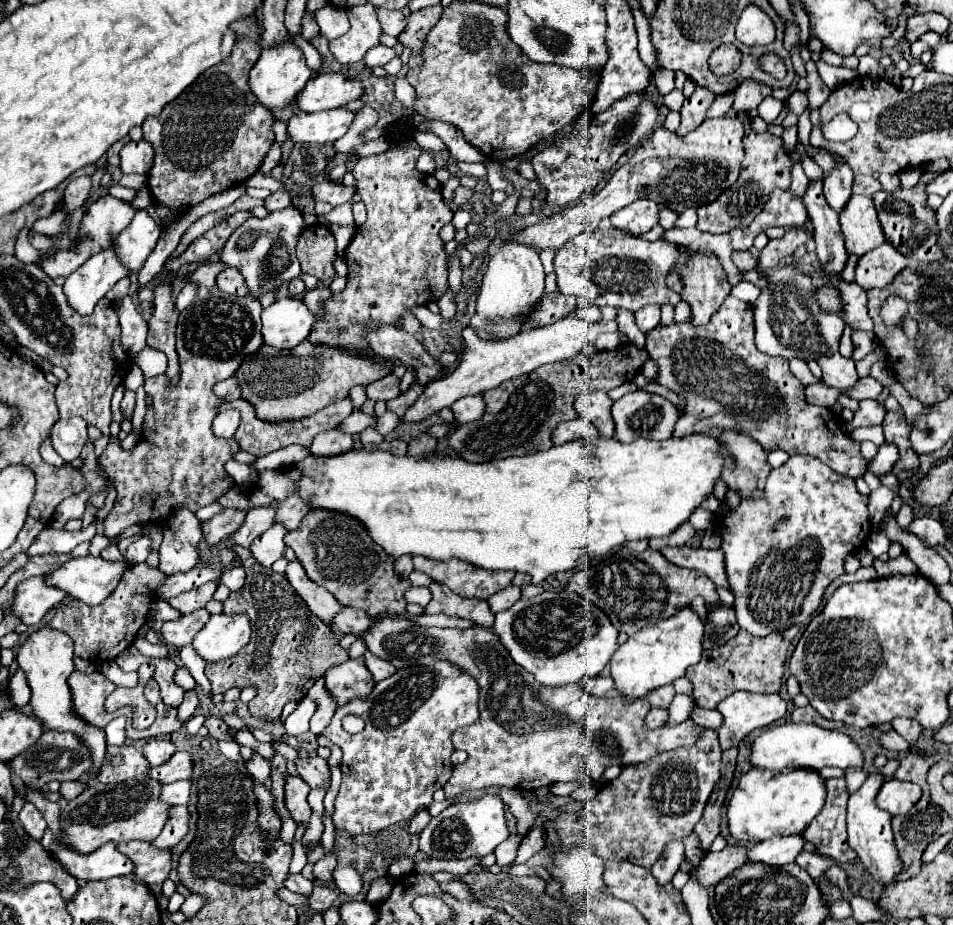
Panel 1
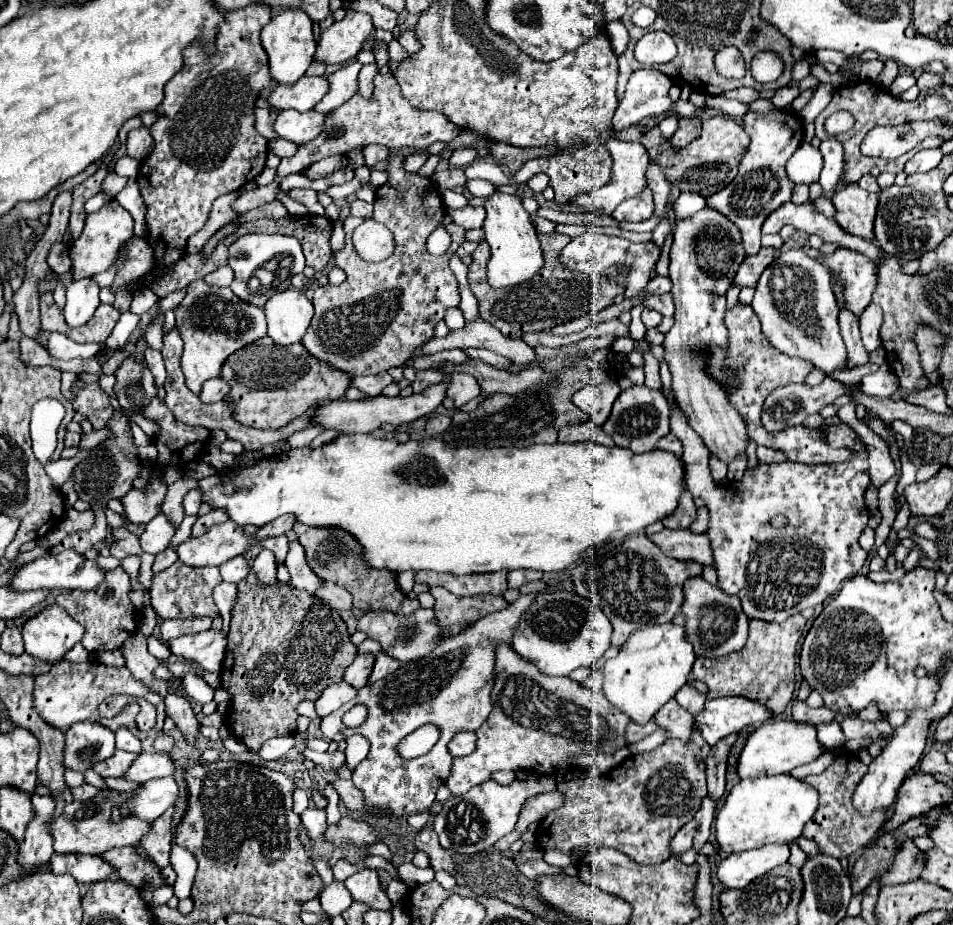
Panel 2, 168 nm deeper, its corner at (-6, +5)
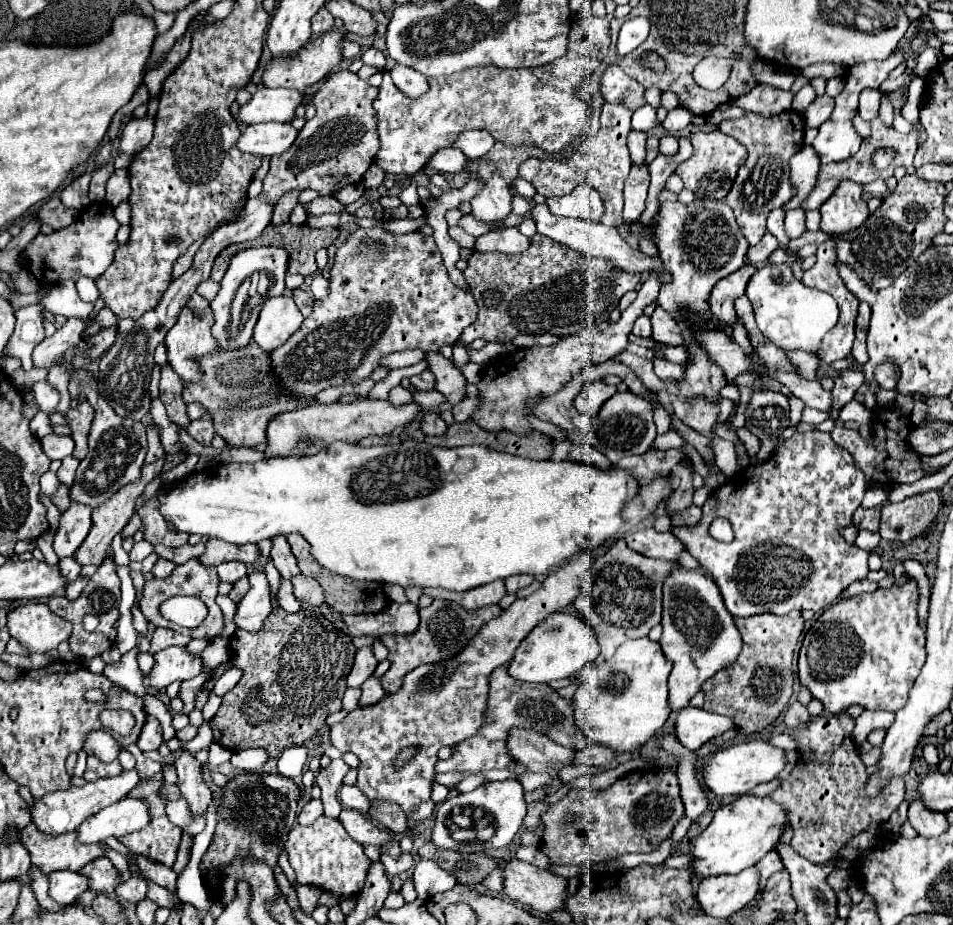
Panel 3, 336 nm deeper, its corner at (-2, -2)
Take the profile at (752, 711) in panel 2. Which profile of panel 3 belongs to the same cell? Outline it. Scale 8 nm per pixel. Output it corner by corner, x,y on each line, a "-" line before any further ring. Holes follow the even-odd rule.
685,707
675,719
675,737
689,751
697,751
709,739
733,729
733,721
725,715
715,715
705,709

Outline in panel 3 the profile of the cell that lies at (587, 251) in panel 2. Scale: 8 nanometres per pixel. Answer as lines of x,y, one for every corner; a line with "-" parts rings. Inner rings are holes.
659,305
653,311
651,339
663,345
671,345
671,347
683,345
683,335
679,335
679,323
675,323
675,319
671,319
671,315
667,315
667,311
663,311

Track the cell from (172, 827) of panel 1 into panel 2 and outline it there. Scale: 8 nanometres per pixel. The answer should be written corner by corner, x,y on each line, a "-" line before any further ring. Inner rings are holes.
167,808
163,816
159,816
151,830
143,836
141,846
145,852
161,866
165,868
169,864
169,850
171,850
171,840
173,840
173,814
175,808

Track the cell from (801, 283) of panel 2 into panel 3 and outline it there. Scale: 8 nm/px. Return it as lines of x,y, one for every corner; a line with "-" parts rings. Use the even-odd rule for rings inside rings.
765,263
749,279
745,295
753,303
757,327
781,349
803,349
807,353
815,353
825,333
833,329
839,319
835,299
823,291
805,287
793,277
789,265

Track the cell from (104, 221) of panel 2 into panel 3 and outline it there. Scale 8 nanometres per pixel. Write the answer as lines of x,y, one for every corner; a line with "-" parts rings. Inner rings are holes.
91,203
87,205
79,219
75,223
71,223
69,227
63,227
59,231
53,231
49,235
39,233
17,257
17,263
21,269
27,269
31,265
51,271
49,277
55,277
55,281
65,281
65,279
73,279
77,281
79,277
89,277
89,279
97,279
113,261
117,239
115,233
119,229
117,219
113,217
113,209
109,203

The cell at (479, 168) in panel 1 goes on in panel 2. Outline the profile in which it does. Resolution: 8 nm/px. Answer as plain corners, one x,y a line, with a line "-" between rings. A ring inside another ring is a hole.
461,148
461,150
453,150
451,152
451,156
449,156
449,164
451,166
463,166
463,164
469,164
469,162
473,162
475,160
475,156
473,156
473,150
469,150
469,148

